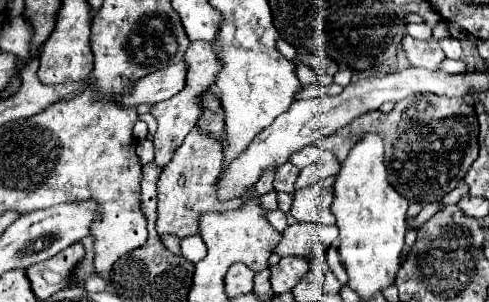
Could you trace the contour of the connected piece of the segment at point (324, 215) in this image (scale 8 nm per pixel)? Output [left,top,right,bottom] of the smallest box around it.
[290,183,336,225]

